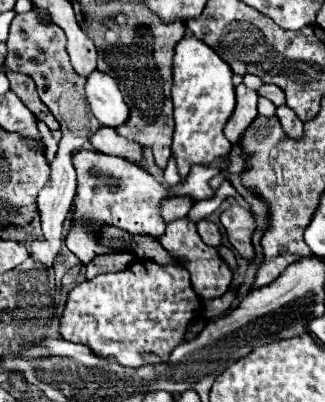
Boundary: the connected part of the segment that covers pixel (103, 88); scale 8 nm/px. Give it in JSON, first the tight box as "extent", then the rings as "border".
{"extent":[85,71,129,129],"border":[[[93,71],[87,77],[85,91],[89,107],[101,125],[115,129],[127,121],[129,107],[117,87],[117,81],[111,75]]]}

